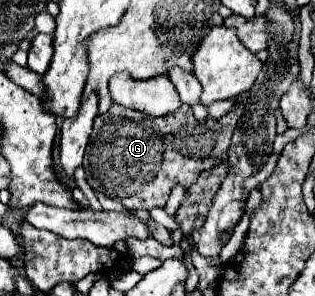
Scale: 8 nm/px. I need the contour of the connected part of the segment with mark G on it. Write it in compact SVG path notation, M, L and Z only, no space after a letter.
M115 103L107 113L95 117L83 161L87 183L107 197L119 197L127 209L163 207L175 183L191 187L201 171L227 161L231 135L241 113L241 105L235 105L221 119L197 121L191 107L183 105L175 115L161 119Z

